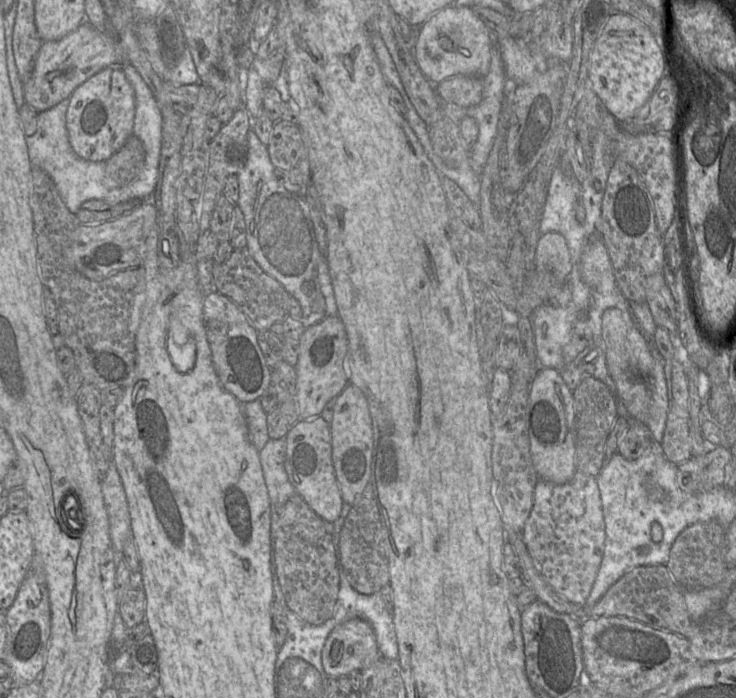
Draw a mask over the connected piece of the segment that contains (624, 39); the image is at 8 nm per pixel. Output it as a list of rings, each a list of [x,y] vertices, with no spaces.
[[[613,11],[593,45],[587,76],[606,110],[618,122],[633,117],[651,97],[664,75],[662,49],[650,29],[633,16]]]

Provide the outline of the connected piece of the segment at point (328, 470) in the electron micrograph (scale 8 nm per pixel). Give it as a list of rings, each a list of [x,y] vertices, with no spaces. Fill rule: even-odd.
[[[321,416],[301,418],[290,427],[285,442],[284,465],[290,483],[319,517],[333,523],[339,517],[344,501],[332,461],[330,424]]]

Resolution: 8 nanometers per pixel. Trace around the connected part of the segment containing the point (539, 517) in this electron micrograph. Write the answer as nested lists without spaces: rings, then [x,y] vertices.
[[[576,470],[573,478],[565,484],[539,479],[534,489],[533,507],[521,533],[530,556],[553,590],[568,601],[584,606],[602,561],[606,535],[596,477]]]

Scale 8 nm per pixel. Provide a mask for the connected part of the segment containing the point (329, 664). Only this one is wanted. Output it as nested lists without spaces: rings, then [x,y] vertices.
[[[353,618],[336,626],[327,637],[321,652],[321,662],[328,677],[338,679],[383,658],[378,650],[371,625]]]

